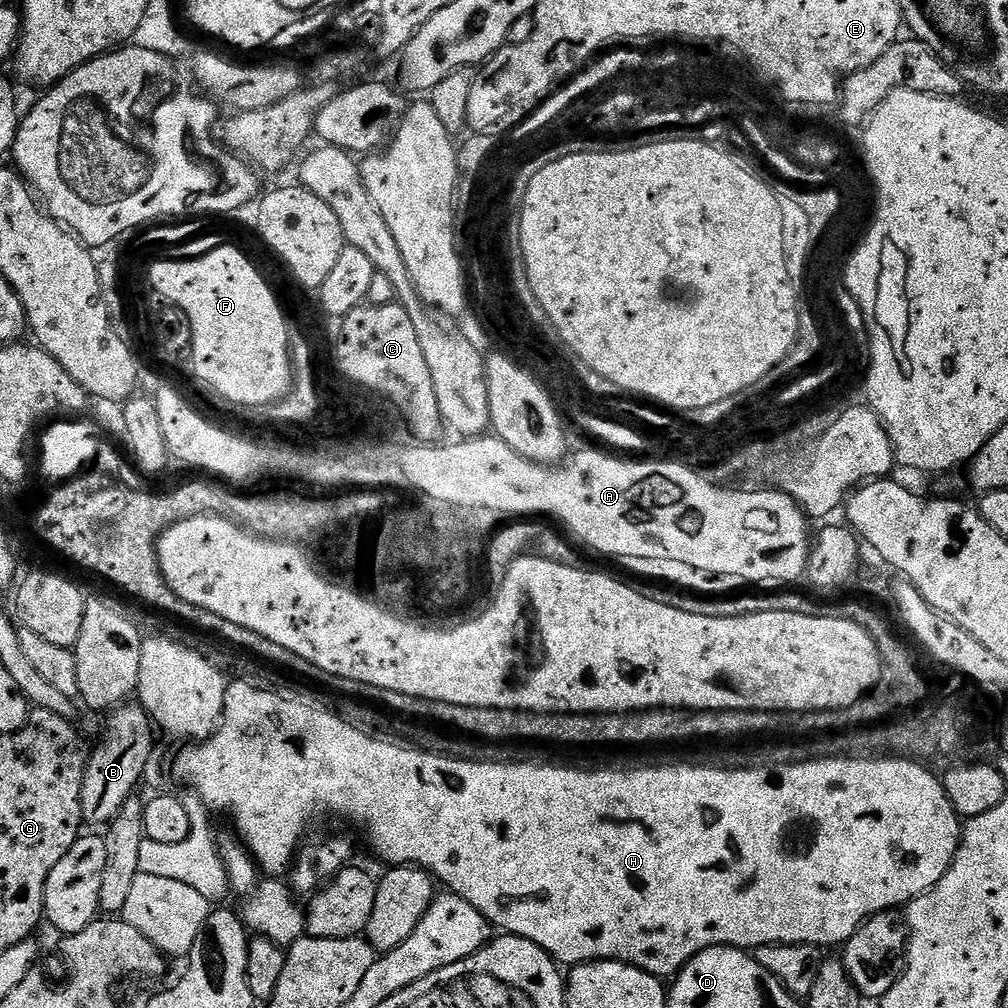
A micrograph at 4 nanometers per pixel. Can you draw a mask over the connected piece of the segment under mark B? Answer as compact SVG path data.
M125 702L118 708L111 709L107 717L108 729L104 732L104 744L91 749L88 766L84 769L82 786L82 814L84 824L102 824L108 826L119 814L123 804L137 790L144 780L146 766L154 758L157 729L152 717L139 703Z

